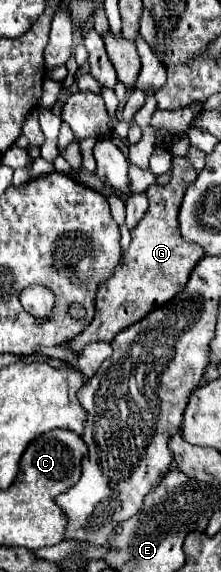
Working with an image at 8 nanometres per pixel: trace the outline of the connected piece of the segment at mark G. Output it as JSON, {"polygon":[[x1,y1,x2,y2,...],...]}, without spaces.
{"polygon":[[173,157,169,183,163,187,151,185,147,189,149,209,143,215,143,219,131,229,131,245,123,253,121,263,115,267,113,275,99,287,93,321,85,327,85,331,81,331,79,335,75,335,71,341,65,343,75,355,81,355,85,345,93,341,111,343,119,331,137,323,149,311,165,305,179,291,183,291,193,267,205,255,199,245,189,245,181,241,177,229,177,209,181,205,181,197,195,179,197,171,185,161,185,157]]}

